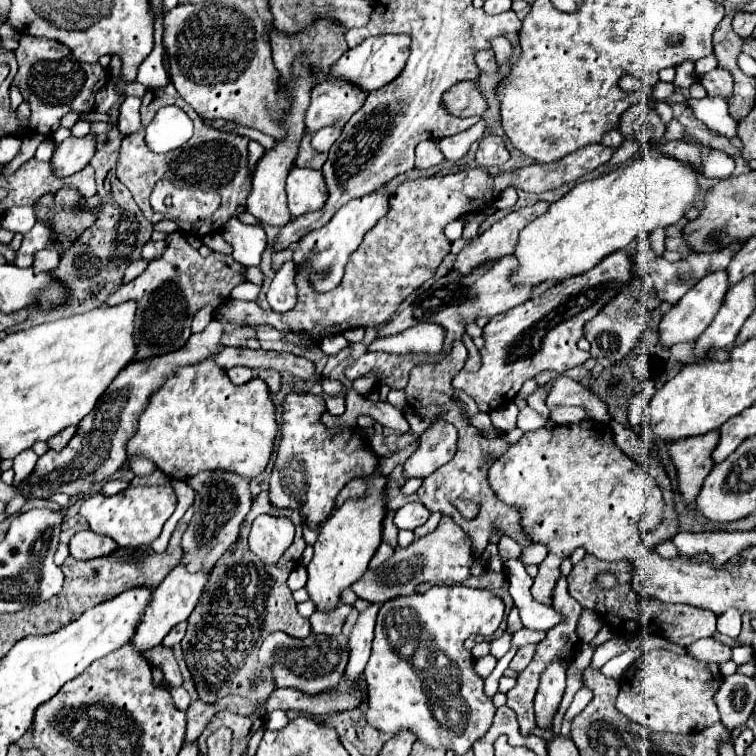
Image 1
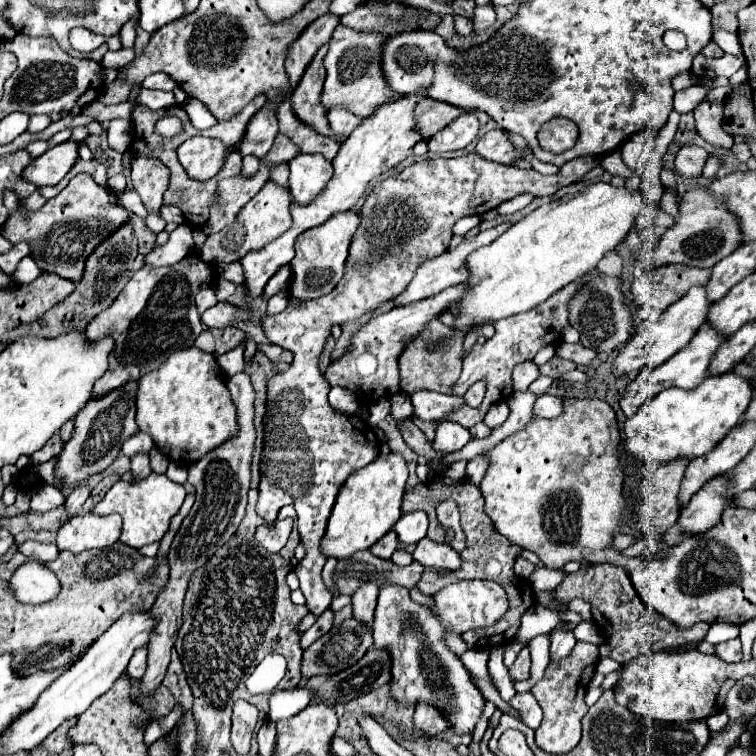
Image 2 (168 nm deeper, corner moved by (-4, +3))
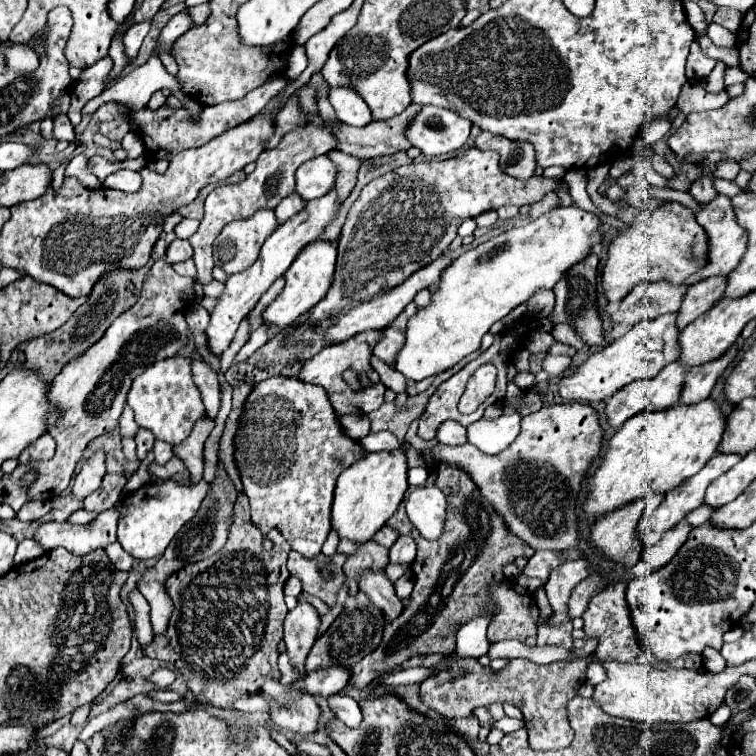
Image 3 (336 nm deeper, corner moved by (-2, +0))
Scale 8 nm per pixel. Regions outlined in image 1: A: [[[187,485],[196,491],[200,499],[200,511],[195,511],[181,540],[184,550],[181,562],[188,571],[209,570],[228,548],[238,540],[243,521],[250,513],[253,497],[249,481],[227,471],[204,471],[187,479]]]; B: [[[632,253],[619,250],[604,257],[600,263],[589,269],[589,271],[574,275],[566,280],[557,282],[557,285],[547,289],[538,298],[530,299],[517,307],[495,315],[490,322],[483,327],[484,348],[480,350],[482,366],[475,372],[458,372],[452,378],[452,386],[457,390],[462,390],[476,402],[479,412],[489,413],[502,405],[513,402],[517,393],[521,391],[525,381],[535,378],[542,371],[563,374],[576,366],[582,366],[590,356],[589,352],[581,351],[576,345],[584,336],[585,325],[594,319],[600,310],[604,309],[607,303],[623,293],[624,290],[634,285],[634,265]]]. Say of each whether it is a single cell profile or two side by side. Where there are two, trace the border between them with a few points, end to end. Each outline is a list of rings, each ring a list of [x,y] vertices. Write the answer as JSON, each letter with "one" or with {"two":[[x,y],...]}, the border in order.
{"A":"one","B":"one"}

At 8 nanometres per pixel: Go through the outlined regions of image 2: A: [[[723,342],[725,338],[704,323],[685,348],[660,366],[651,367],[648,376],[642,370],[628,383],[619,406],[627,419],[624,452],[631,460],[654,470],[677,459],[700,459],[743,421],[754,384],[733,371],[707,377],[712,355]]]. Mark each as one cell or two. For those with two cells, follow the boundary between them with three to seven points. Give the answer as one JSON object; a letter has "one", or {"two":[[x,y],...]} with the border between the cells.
{"A":{"two":[[707,377],[689,389],[674,386],[667,387],[648,399],[626,418]]}}

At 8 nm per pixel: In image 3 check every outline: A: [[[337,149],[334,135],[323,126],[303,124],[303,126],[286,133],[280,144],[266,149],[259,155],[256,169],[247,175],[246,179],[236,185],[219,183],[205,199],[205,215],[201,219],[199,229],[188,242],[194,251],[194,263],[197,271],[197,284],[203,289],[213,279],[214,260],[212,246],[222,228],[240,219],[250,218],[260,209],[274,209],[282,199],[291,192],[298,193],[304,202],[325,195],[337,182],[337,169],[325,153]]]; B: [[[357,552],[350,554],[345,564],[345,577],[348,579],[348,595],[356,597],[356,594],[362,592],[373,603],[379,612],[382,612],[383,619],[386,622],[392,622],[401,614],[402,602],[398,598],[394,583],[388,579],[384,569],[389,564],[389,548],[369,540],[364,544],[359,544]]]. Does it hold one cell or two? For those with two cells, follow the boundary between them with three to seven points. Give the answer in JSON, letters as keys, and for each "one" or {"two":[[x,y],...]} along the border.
{"A":{"two":[[324,155],[313,156],[294,171],[295,191]]},"B":{"two":[[383,570],[371,569],[365,571],[360,576],[358,582],[360,591]]}}

